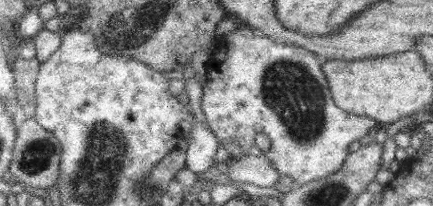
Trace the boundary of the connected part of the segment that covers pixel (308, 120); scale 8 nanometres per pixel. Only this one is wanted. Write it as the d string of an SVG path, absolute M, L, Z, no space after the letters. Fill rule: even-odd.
M238 23L236 30L220 37L217 48L210 55L207 69L208 80L202 86L200 109L219 144L226 147L232 158L264 155L272 168L275 168L279 175L289 175L296 187L340 171L348 157L350 143L359 141L378 123L371 117L348 113L336 107L330 93L330 85L324 73L320 71L322 65L316 59L315 53L304 47L275 41L243 24ZM257 133L264 133L270 138L268 151L258 150L255 143Z

